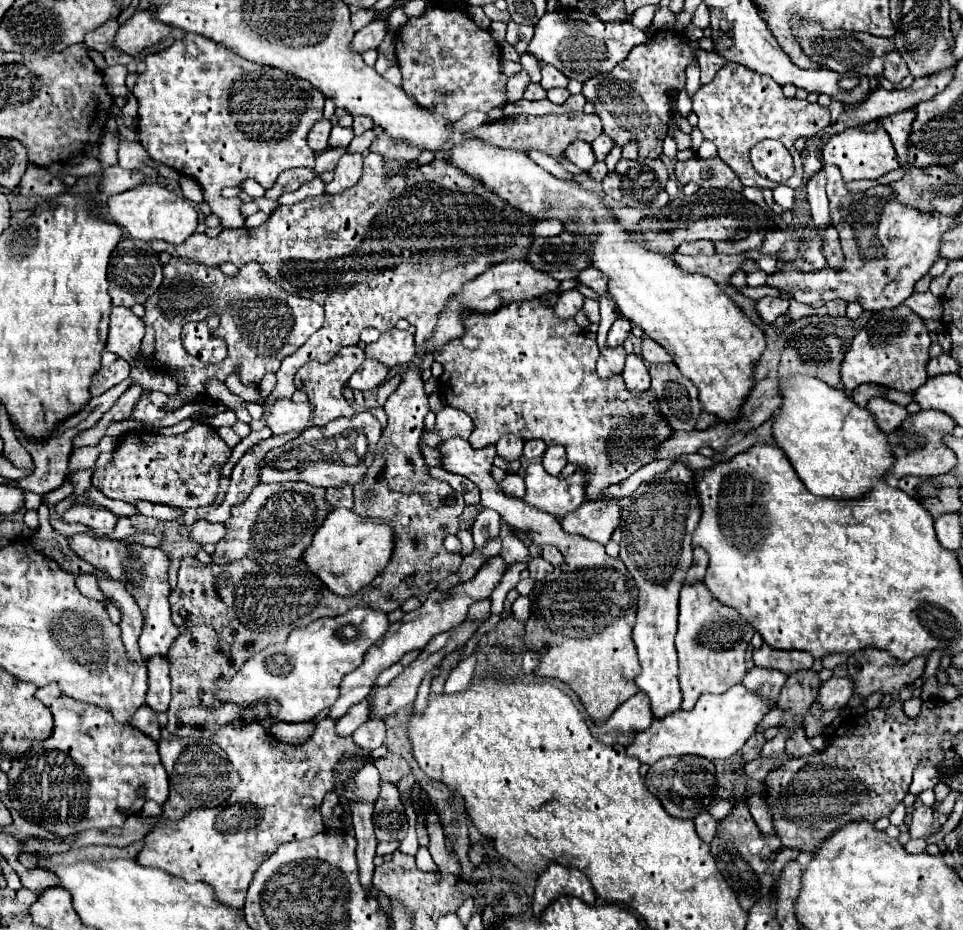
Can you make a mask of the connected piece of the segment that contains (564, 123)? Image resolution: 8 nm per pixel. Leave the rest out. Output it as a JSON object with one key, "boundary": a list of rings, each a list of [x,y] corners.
{"boundary":[[[573,112],[573,114],[547,114],[547,116],[513,116],[513,118],[501,118],[501,120],[493,120],[483,124],[481,128],[475,128],[471,134],[487,140],[491,144],[497,144],[501,148],[515,148],[515,150],[529,150],[529,148],[537,148],[547,152],[549,156],[557,158],[563,156],[567,144],[571,144],[573,140],[583,140],[583,142],[593,142],[599,134],[601,134],[601,118],[597,114],[585,114],[581,112]]]}

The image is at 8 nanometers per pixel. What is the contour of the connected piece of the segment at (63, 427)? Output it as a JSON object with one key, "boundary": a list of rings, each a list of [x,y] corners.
{"boundary":[[[125,380],[125,382],[121,382],[121,384],[113,386],[113,388],[109,388],[105,394],[101,394],[101,396],[97,396],[97,398],[91,398],[89,404],[87,404],[81,412],[77,412],[77,414],[69,416],[67,420],[63,420],[63,422],[55,428],[55,432],[53,432],[49,438],[45,438],[43,442],[39,442],[39,440],[37,440],[37,442],[35,442],[35,440],[29,440],[25,434],[19,432],[19,428],[13,426],[15,436],[21,438],[21,444],[23,444],[23,446],[29,450],[29,454],[33,456],[35,472],[33,472],[31,476],[27,476],[27,478],[21,478],[21,480],[9,480],[9,484],[11,484],[11,486],[17,486],[17,488],[21,488],[21,490],[25,490],[25,492],[35,492],[35,494],[41,494],[41,496],[45,496],[47,492],[59,488],[59,486],[65,482],[65,474],[69,472],[69,456],[71,456],[71,450],[73,450],[73,448],[71,448],[73,436],[75,436],[77,432],[81,432],[81,430],[87,430],[87,428],[95,426],[95,422],[119,400],[119,396],[121,396],[127,388],[129,388],[129,380]]]}

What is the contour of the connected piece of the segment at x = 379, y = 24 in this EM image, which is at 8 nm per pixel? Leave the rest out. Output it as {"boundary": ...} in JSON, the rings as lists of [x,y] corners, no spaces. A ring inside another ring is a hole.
{"boundary":[[[373,20],[365,28],[355,32],[351,46],[355,46],[355,52],[365,52],[369,48],[377,48],[385,34],[387,34],[387,24],[383,20]]]}

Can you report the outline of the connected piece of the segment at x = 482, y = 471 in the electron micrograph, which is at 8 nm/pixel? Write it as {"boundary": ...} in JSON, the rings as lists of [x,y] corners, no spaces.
{"boundary":[[[451,438],[451,440],[443,440],[437,450],[441,454],[441,464],[447,472],[467,476],[471,482],[475,482],[479,486],[483,508],[491,508],[491,510],[499,512],[499,516],[509,526],[517,528],[519,532],[525,532],[534,544],[553,545],[564,556],[561,570],[547,574],[545,580],[541,580],[541,582],[535,582],[535,588],[529,594],[531,616],[525,624],[525,646],[529,650],[539,650],[543,654],[539,666],[535,668],[535,672],[539,676],[559,678],[565,684],[569,684],[573,688],[573,692],[581,698],[591,720],[599,722],[599,724],[605,722],[625,700],[629,700],[633,694],[637,694],[635,684],[631,684],[631,676],[637,676],[641,672],[632,639],[632,630],[635,625],[635,604],[637,604],[637,584],[635,584],[631,572],[625,568],[621,558],[611,558],[609,554],[605,554],[605,548],[601,544],[579,535],[570,536],[567,534],[553,515],[537,508],[527,508],[527,504],[523,504],[519,498],[507,498],[489,474],[493,468],[491,462],[495,458],[495,446],[485,446],[481,450],[473,450],[467,440]]]}

